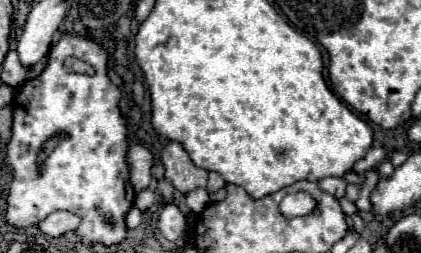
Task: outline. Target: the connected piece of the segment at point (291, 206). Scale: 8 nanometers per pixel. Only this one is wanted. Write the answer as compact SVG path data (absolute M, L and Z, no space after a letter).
M306 192L291 193L281 201L281 213L285 217L303 217L319 211L319 203L313 195Z

